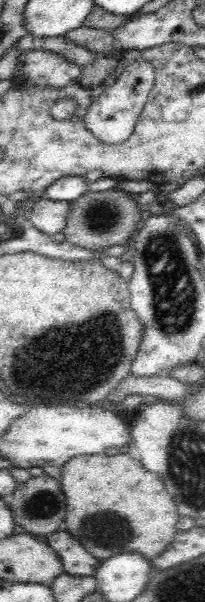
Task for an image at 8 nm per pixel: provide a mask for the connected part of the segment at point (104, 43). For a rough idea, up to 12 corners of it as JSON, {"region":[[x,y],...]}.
{"region":[[82,26],[64,35],[93,53],[124,53],[108,30]]}

